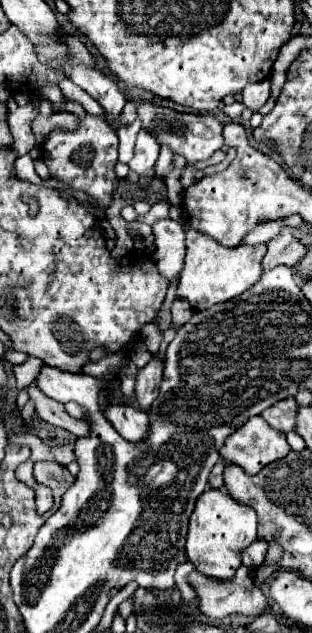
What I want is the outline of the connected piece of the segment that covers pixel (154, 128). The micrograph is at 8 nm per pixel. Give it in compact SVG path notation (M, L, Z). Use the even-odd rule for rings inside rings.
M129 99L135 109L137 109L137 119L141 121L141 129L153 135L161 145L167 145L175 155L185 157L185 167L181 171L180 182L183 190L193 184L193 177L197 171L199 161L207 161L217 149L223 147L223 137L221 137L221 121L207 113L207 115L197 115L197 113L179 113L175 109L167 109L163 105L157 105L153 101L133 101Z

